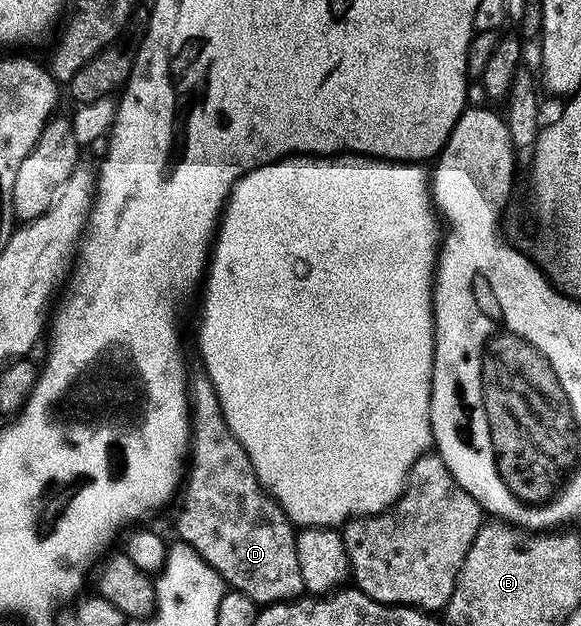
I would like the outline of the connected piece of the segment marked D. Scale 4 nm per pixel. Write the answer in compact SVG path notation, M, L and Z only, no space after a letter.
M209 378L193 381L188 475L180 496L182 505L174 528L189 551L200 554L233 591L248 594L259 606L297 600L304 592L296 559L296 528L258 483L252 462L236 442L222 417L216 390Z

